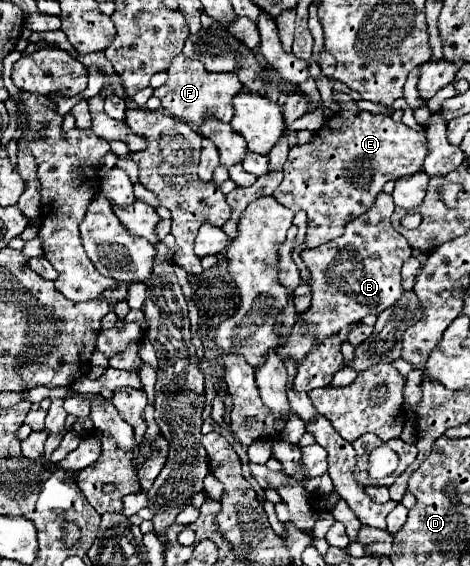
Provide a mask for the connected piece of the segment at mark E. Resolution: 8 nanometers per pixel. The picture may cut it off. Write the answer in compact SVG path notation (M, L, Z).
M337 90L333 100L341 110L325 120L311 142L289 150L283 182L273 192L273 198L285 208L307 212L307 242L301 252L341 236L345 224L371 210L385 182L417 174L427 156L425 134L407 128L403 122L393 122L391 116L359 110L347 94Z

